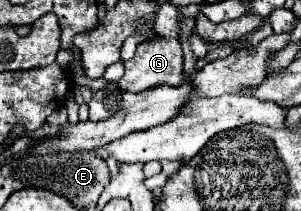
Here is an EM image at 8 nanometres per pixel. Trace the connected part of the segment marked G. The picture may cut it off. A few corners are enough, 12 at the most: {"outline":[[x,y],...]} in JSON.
{"outline":[[156,36],[124,62],[118,86],[182,84],[182,44]]}

